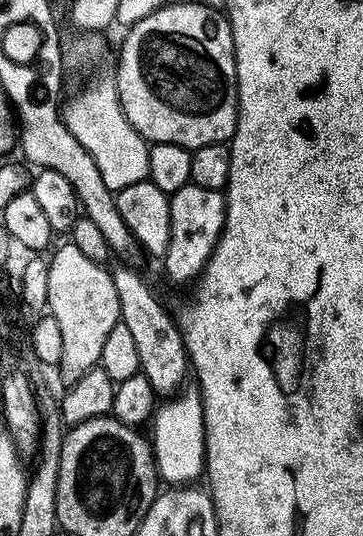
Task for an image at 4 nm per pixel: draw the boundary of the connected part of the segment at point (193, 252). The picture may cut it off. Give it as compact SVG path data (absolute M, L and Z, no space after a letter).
M190 183L181 187L181 191L170 194L170 198L171 238L161 264L167 268L169 280L190 282L206 265L215 250L215 244L223 235L223 224L227 218L227 199L218 189L206 189Z

